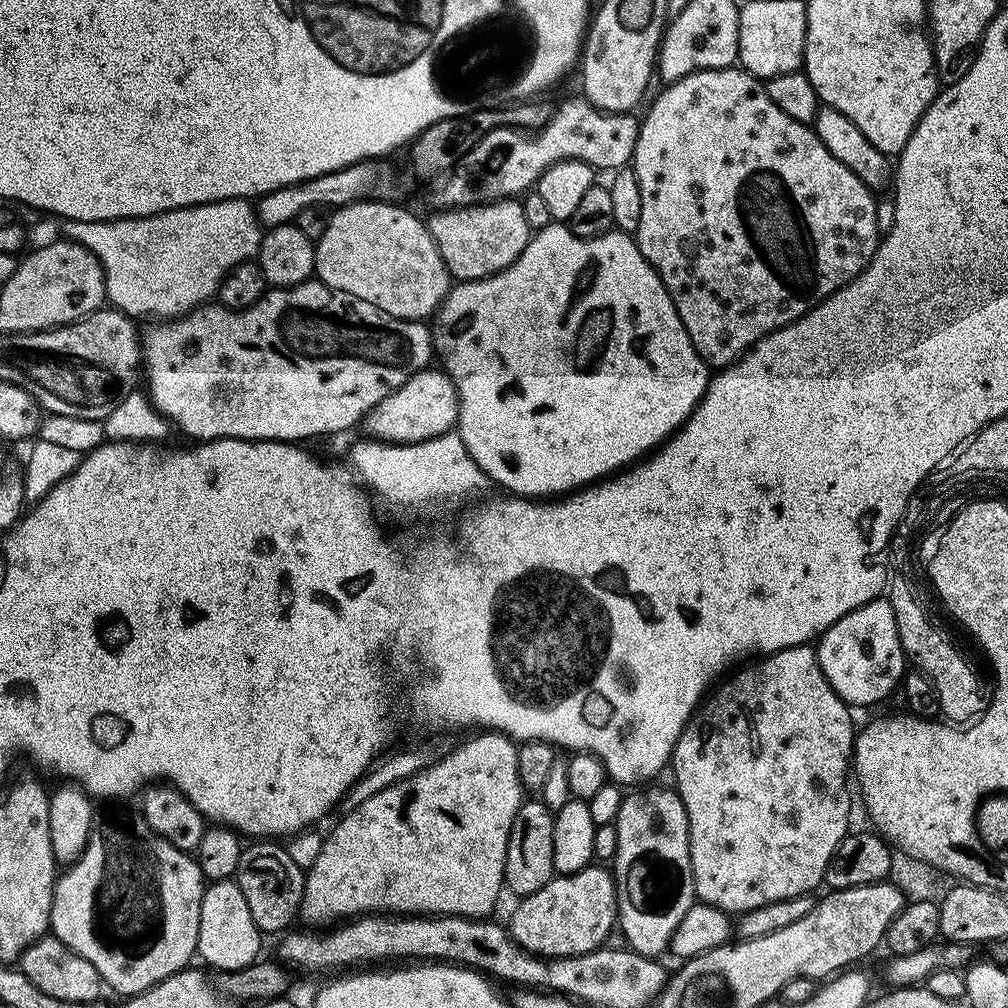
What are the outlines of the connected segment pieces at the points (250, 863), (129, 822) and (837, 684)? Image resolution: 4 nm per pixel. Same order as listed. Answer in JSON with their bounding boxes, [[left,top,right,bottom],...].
[[235,842,305,933],[50,814,206,998],[815,598,906,704]]

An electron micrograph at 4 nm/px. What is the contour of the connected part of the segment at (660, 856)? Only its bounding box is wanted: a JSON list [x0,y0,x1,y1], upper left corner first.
[610,786,697,958]

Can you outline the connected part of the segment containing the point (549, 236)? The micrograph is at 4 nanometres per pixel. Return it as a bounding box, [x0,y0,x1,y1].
[430,222,710,498]

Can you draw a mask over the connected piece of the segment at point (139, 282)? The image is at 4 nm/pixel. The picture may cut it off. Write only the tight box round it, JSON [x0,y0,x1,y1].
[63,198,262,318]

